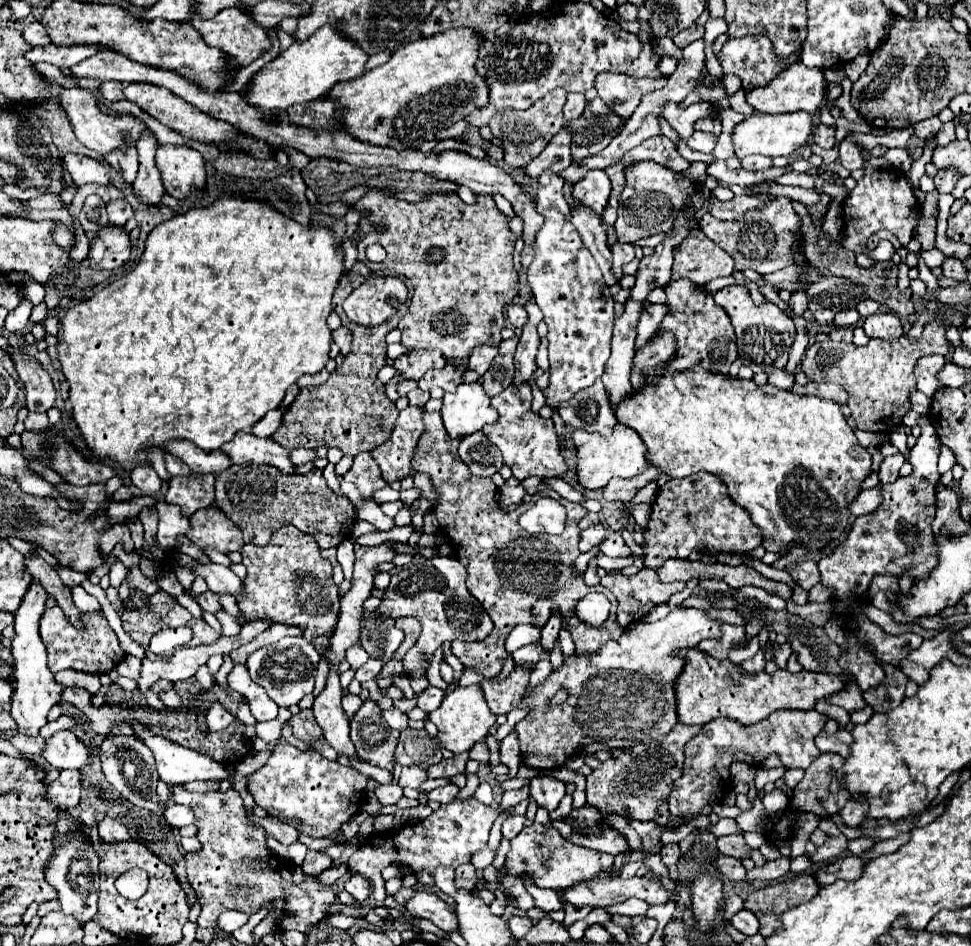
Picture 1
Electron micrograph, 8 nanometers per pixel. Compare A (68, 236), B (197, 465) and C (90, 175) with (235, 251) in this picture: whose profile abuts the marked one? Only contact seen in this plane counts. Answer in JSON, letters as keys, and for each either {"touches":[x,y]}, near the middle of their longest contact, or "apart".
{"A":"apart","B":{"touches":[192,443]},"C":"apart"}

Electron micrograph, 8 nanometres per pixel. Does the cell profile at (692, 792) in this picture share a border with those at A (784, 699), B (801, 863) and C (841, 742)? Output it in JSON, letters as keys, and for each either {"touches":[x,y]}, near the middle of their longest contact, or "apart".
{"A":{"touches":[757,721]},"B":"apart","C":{"touches":[815,741]}}

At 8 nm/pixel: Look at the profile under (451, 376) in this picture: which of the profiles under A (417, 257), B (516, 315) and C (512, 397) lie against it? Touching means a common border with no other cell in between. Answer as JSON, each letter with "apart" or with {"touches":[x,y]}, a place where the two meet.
{"A":{"touches":[456,362]},"B":"apart","C":"apart"}

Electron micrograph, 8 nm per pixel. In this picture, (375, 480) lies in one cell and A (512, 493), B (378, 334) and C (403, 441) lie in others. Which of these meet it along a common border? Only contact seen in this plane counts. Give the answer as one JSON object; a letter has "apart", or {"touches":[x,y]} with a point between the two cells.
{"A":"apart","B":{"touches":[362,451]},"C":{"touches":[379,468]}}

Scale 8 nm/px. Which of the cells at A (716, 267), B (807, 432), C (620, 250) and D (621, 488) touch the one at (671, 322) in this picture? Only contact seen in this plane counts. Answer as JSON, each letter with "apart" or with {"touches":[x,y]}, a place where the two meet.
{"A":{"touches":[690,280]},"B":{"touches":[685,371]},"C":"apart","D":"apart"}

